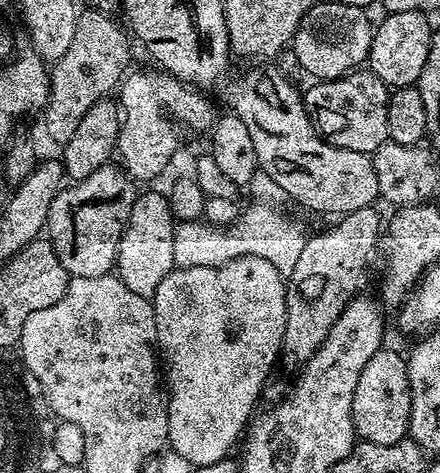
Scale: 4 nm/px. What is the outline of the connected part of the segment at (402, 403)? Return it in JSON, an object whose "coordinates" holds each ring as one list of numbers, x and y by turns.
{"coordinates":[[384,347,376,351,373,359,365,363,357,379,357,391,353,391,353,427,359,441,392,445,404,440,409,433,409,371,407,357,397,350]]}

